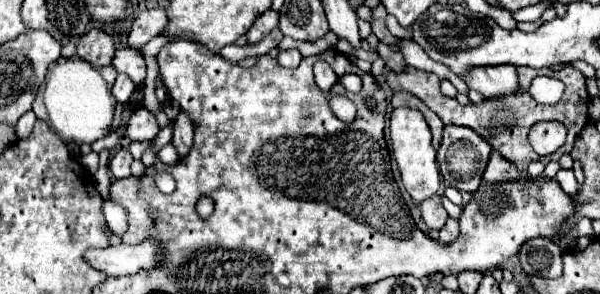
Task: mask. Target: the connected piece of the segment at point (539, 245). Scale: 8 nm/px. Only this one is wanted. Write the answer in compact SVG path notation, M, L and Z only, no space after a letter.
M531 239L519 251L523 271L537 277L563 275L563 253L551 239Z

